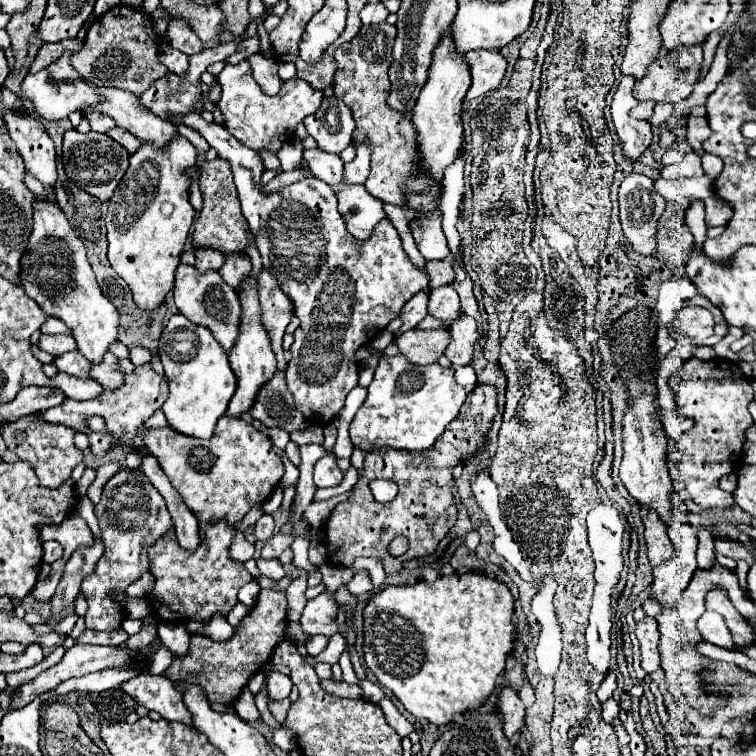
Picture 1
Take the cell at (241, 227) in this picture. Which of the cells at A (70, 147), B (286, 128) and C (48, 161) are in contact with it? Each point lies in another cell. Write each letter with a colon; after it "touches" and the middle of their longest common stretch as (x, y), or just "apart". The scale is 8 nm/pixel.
A: apart
B: apart
C: apart

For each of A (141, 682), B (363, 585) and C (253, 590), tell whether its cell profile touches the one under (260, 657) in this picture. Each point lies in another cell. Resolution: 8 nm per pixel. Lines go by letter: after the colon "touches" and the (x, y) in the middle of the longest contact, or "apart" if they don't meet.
A: touches (169, 679)
B: apart
C: touches (255, 599)

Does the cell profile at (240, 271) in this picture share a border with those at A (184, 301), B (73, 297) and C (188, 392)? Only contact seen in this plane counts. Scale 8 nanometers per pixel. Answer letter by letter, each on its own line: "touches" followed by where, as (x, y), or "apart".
A: touches (226, 283)
B: apart
C: apart

